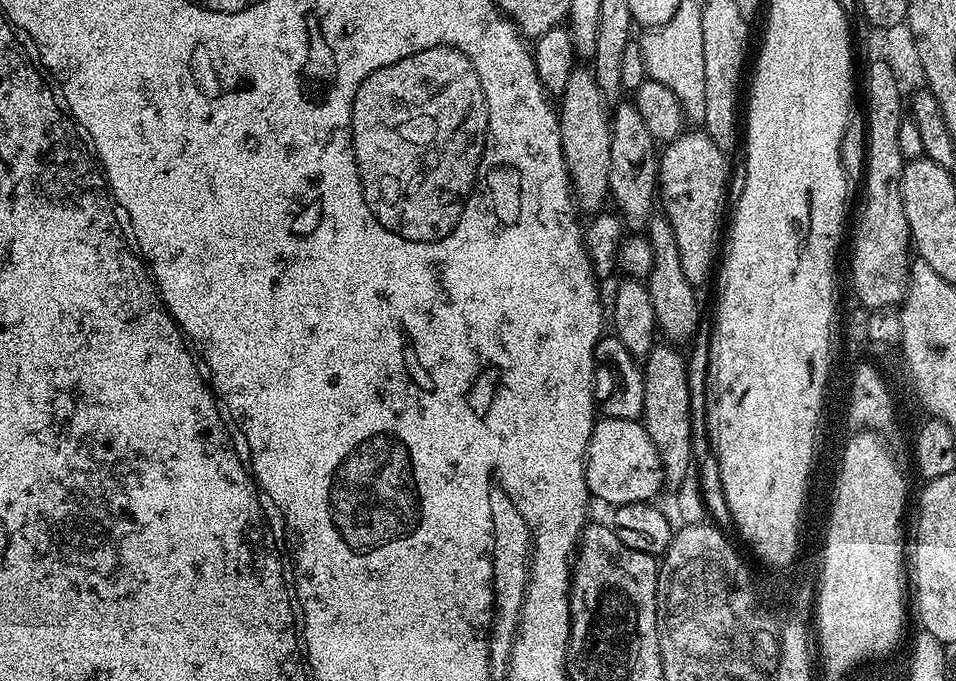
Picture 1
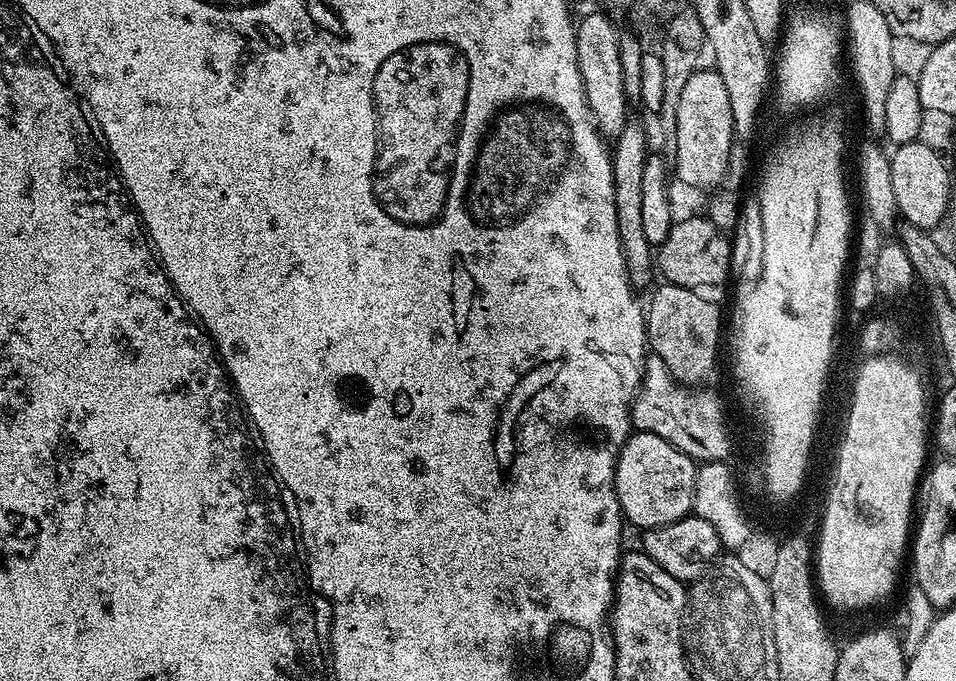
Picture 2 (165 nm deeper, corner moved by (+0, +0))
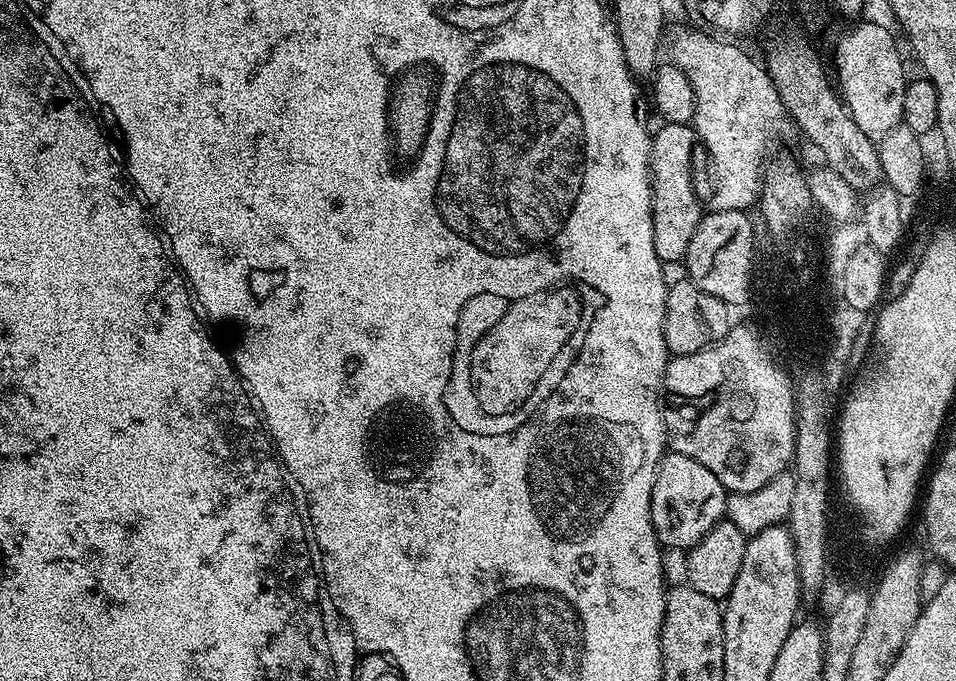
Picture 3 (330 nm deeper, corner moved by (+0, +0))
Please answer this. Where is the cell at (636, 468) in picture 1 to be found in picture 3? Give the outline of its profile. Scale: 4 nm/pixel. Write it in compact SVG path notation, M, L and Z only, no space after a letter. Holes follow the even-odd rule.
M669 451L656 469L656 481L652 487L650 518L654 522L656 536L665 549L687 550L704 537L713 526L725 519L729 493L724 484L702 462Z

